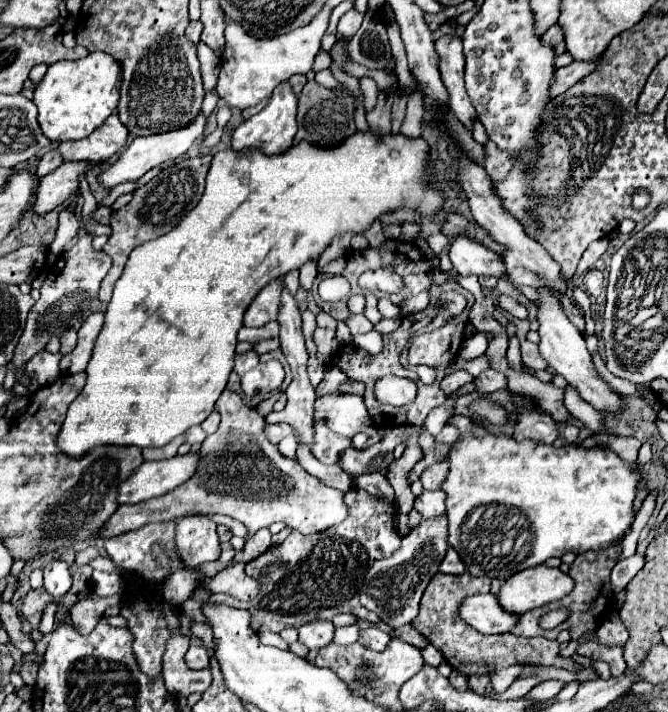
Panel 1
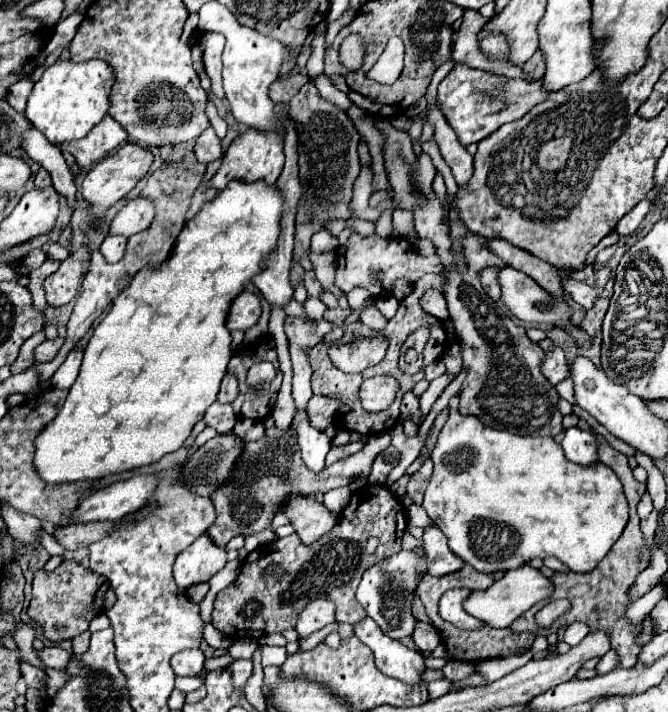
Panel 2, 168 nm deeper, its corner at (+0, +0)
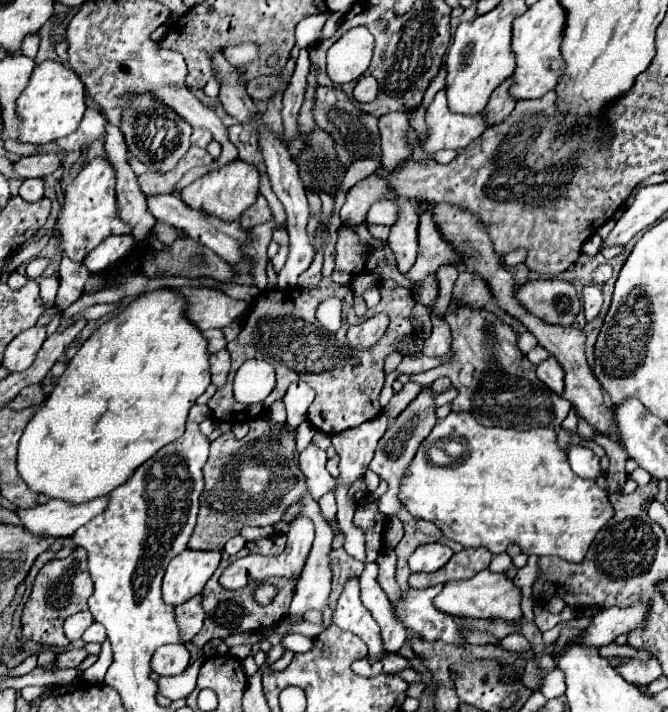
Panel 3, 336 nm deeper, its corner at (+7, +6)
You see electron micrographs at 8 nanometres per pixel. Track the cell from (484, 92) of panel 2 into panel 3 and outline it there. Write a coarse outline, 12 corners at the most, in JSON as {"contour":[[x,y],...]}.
{"contour":[[446,89],[426,111],[428,153],[468,147],[488,127],[482,113],[450,111]]}

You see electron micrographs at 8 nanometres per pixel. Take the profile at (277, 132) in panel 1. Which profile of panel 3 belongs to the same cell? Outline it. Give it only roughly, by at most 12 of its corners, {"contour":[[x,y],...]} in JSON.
{"contour":[[234,159],[182,189],[192,209],[240,219],[260,169]]}

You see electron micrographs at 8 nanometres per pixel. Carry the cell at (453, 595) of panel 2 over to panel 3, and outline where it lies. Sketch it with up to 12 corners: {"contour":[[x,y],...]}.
{"contour":[[444,585],[410,589],[392,605],[426,641],[464,646],[454,617],[434,607]]}

